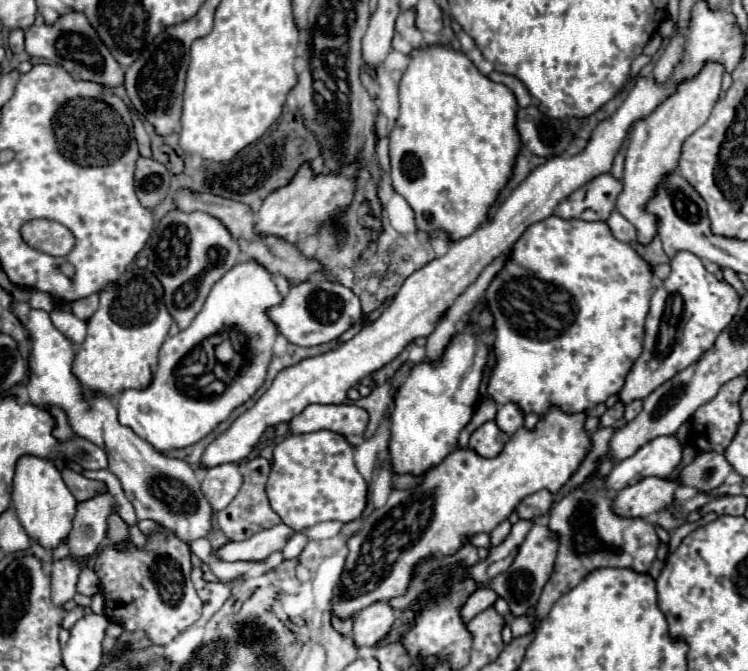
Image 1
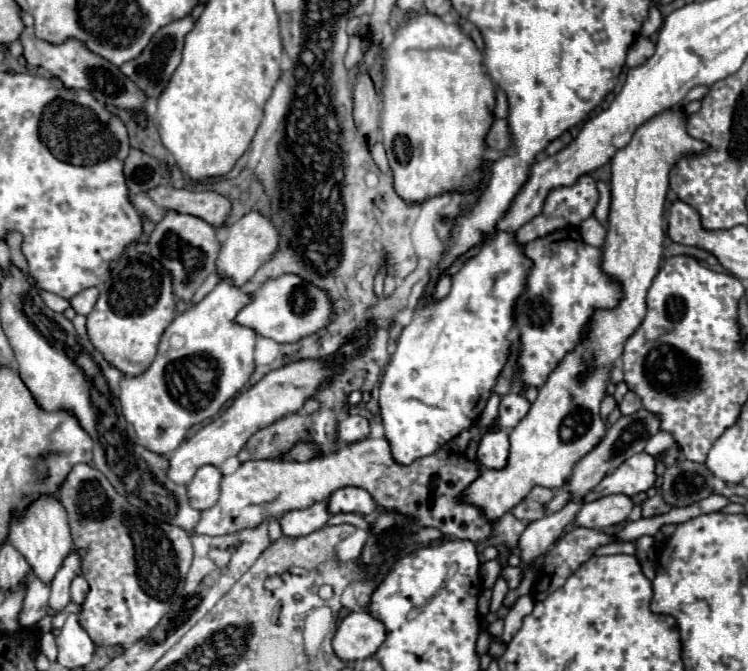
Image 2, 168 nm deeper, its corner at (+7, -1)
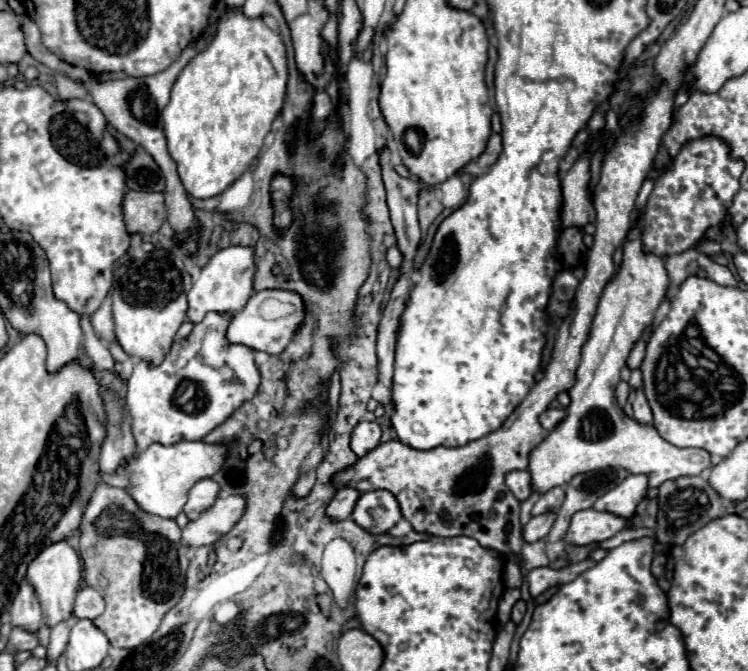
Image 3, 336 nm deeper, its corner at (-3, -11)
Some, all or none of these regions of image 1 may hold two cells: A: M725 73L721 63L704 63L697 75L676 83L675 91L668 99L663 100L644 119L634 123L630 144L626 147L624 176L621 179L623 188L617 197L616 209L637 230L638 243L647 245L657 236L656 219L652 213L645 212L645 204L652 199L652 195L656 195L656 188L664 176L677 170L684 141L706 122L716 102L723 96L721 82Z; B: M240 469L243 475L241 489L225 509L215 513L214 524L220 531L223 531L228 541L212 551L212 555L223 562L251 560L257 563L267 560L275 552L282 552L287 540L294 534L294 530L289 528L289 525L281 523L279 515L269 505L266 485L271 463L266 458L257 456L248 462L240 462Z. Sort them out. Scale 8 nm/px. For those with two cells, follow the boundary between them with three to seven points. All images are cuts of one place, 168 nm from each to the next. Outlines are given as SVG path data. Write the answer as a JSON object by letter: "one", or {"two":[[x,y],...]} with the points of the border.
{"A":"one","B":{"two":[[280,523],[258,531],[246,539],[228,541]]}}

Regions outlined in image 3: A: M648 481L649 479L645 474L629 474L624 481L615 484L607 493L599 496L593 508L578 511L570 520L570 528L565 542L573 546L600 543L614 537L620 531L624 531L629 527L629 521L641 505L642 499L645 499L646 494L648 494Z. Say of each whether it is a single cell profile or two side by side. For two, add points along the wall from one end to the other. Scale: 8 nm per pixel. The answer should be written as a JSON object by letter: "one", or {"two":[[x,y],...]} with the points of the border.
{"A":{"two":[[593,508],[607,510],[619,516],[624,516],[629,520]]}}

